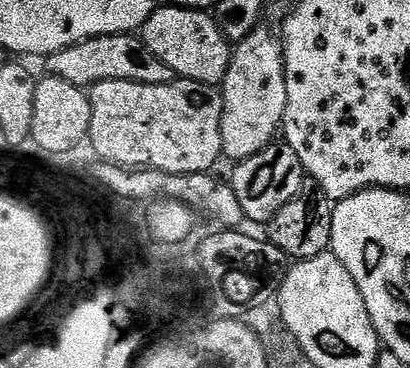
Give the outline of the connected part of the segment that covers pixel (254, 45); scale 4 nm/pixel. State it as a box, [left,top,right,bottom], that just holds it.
[220,28,286,164]

